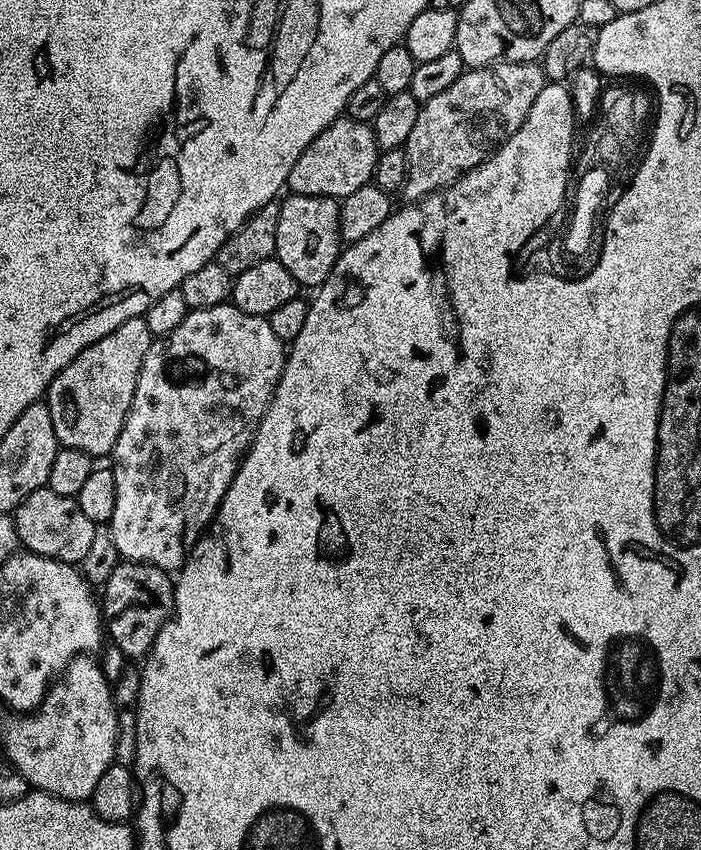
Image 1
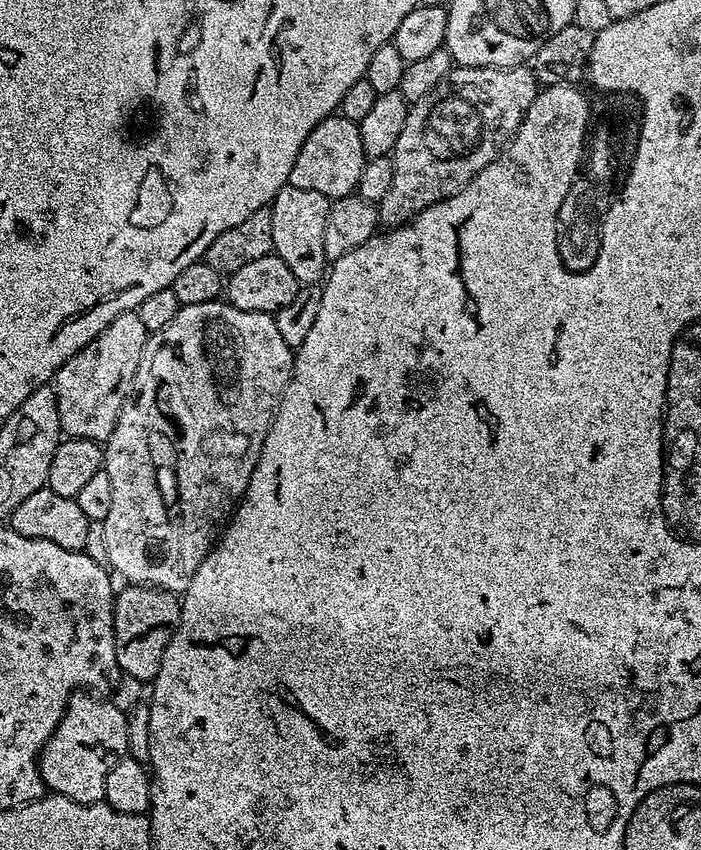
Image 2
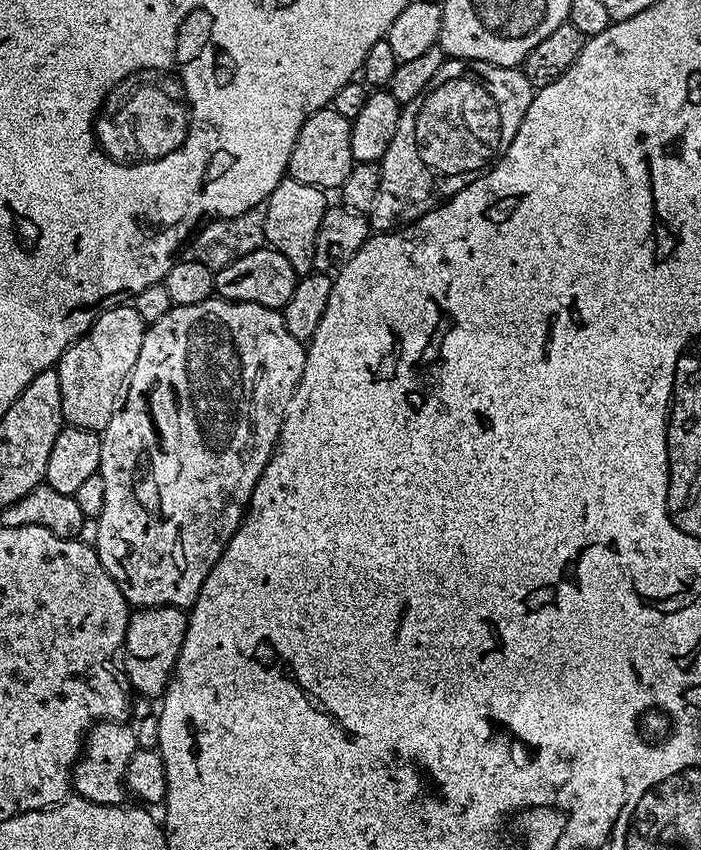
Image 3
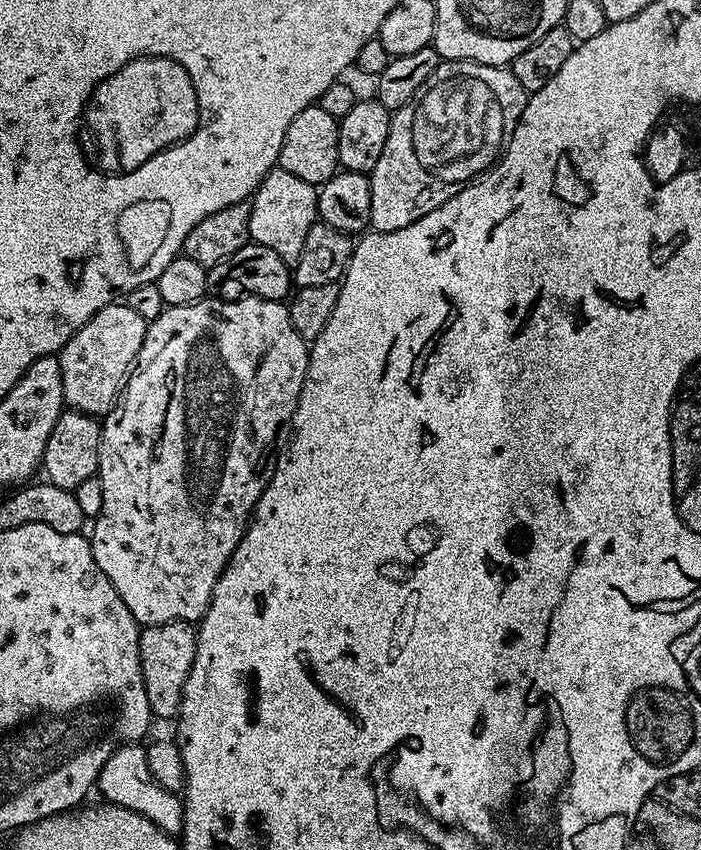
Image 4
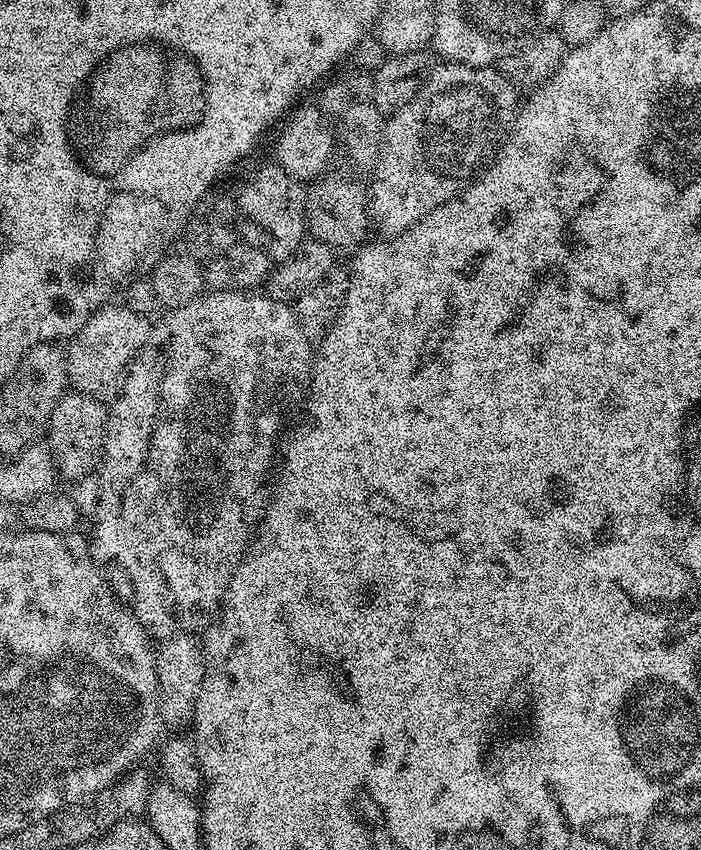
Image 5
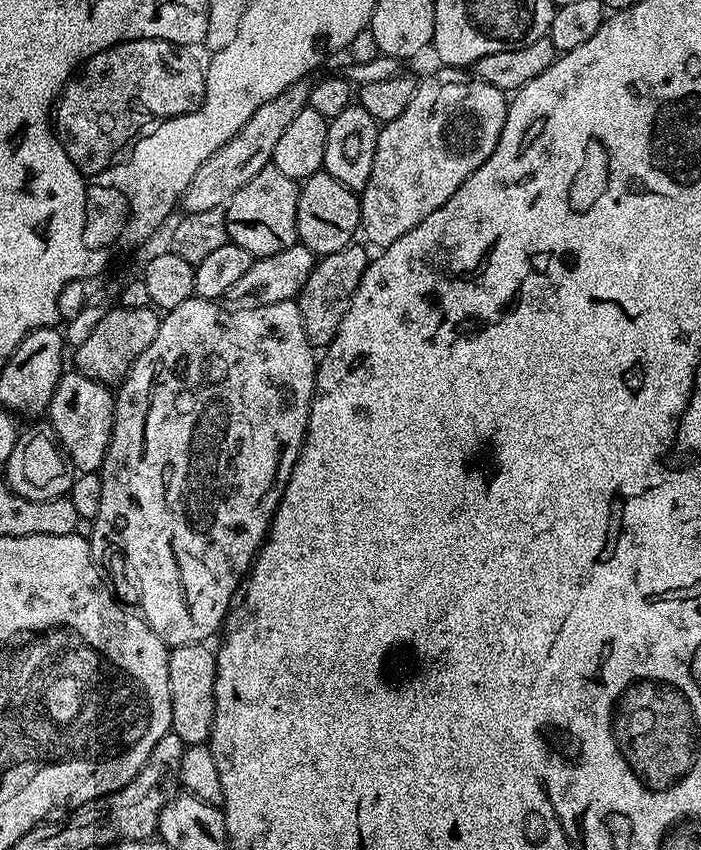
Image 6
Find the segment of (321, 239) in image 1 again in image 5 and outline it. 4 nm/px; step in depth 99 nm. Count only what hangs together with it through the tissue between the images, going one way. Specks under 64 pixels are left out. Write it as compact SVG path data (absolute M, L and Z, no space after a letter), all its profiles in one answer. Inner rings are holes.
M274 162L262 165L245 182L240 197L234 201L239 239L262 250L262 254L266 254L273 262L288 260L306 238L304 211L307 197L305 181L290 178L290 174L286 174L286 170L282 170Z

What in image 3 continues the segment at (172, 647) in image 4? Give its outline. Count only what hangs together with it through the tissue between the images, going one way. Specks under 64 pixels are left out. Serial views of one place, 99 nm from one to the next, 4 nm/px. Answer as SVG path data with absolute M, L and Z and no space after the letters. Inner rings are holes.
M170 606L141 608L129 615L122 649L125 672L123 675L135 695L137 692L138 695L145 696L153 702L163 697L164 691L168 689L172 671L176 669L178 654L186 638L187 625L188 612L183 608L171 608Z

